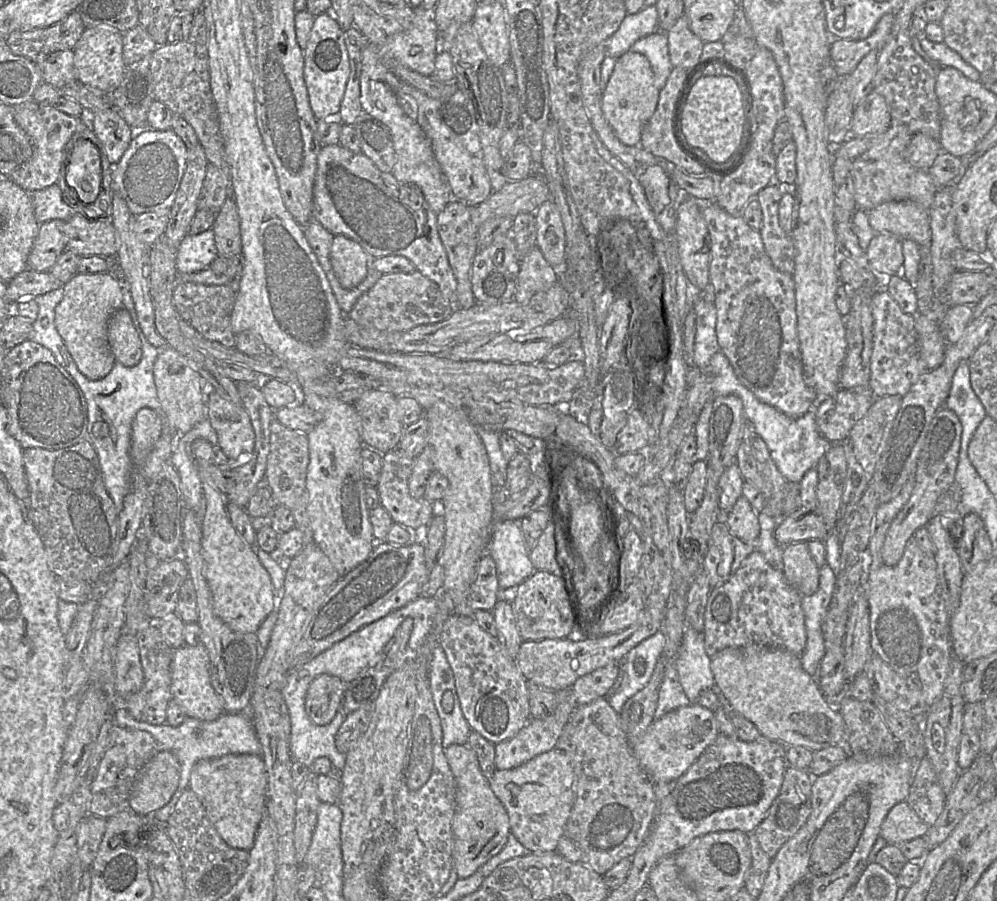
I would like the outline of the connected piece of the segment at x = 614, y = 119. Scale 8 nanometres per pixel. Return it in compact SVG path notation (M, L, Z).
M628 50L616 59L613 72L606 88L602 91L601 108L607 123L623 144L639 146L643 128L656 110L659 93L660 90L655 85L652 67L644 55Z

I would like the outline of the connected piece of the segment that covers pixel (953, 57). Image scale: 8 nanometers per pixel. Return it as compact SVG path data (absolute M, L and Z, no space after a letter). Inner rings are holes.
M926 37L918 40L924 52L940 67L952 67L973 81L980 80L980 72L965 62L957 52L949 48L944 42L935 43Z

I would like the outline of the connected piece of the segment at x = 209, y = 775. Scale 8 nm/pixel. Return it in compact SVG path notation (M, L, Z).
M227 754L194 764L189 788L201 800L208 819L231 847L249 851L266 811L267 771L262 756Z

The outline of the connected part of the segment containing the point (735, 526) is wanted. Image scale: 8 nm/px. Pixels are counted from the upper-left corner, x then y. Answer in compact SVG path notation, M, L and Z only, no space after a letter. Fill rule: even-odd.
M743 495L723 520L734 536L747 543L756 543L760 534L759 514Z

